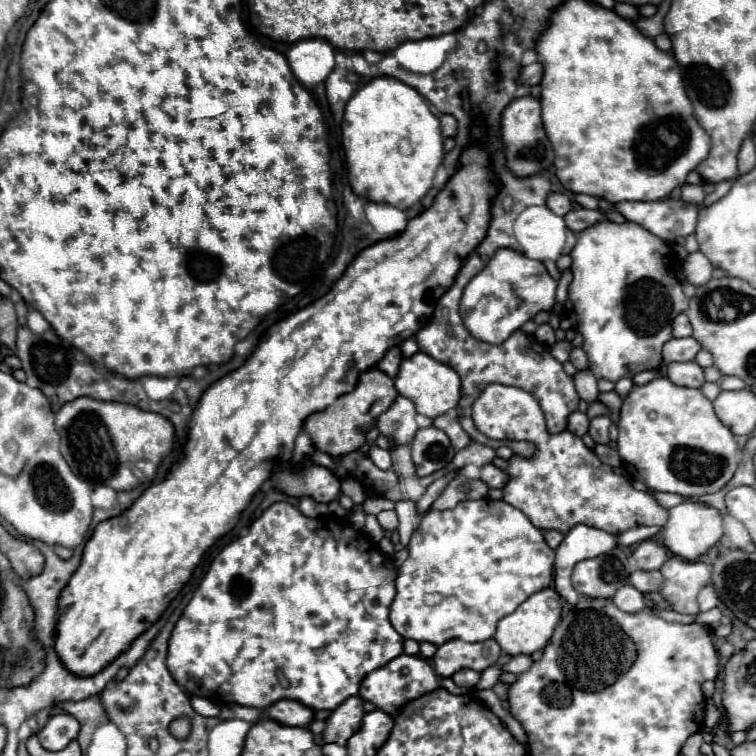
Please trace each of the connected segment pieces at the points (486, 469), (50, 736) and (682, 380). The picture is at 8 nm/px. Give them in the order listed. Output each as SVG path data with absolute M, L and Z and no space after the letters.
M494 464L482 466L480 472L482 472L482 476L480 476L482 482L486 482L490 488L502 488L506 484L506 480L508 480L508 476L500 468L496 468Z
M62 712L48 718L46 726L38 732L38 740L44 750L58 752L58 750L64 750L72 740L76 740L78 732L80 732L78 720Z
M672 362L668 364L666 376L676 386L700 388L704 384L704 372L696 362Z

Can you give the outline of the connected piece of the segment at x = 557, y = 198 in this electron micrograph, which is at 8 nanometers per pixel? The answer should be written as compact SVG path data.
M552 192L550 198L546 200L546 206L558 214L558 216L564 216L566 212L572 210L572 200L566 196L566 194L560 194L560 192Z

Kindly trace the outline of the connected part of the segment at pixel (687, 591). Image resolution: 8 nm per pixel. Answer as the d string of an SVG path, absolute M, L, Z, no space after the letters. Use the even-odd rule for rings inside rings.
M670 556L660 568L664 586L660 596L670 602L672 610L682 614L698 614L696 596L710 582L710 566L700 560L684 560L678 556Z

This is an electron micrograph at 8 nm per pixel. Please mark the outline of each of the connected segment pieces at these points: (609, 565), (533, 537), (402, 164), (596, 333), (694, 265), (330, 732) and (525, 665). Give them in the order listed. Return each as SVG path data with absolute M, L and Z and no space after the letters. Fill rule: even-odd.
M614 548L608 554L578 562L572 572L572 586L592 598L610 598L618 588L628 584L630 572L628 556L620 548Z
M466 500L450 510L430 510L408 542L408 558L398 568L396 598L390 604L390 622L402 638L440 646L452 638L484 642L496 634L500 618L512 614L528 596L548 588L554 578L554 550L546 544L526 514L504 500Z
M372 78L368 84L356 90L346 104L342 122L342 144L348 162L348 180L354 194L364 196L372 202L386 202L400 210L408 210L410 206L420 202L432 188L434 174L442 164L442 142L444 138L440 132L440 120L430 112L428 102L422 98L422 94L418 94L412 86L406 86L398 78Z
M596 222L578 234L578 242L570 252L572 282L568 286L564 317L582 335L582 348L590 358L590 370L596 378L618 382L620 378L632 378L642 370L654 370L662 364L662 346L672 338L670 320L684 312L690 302L670 268L668 254L672 254L672 246L666 240L634 222Z
M694 252L684 260L684 274L692 286L702 286L702 282L708 282L712 278L712 270L714 266L702 252Z
M358 696L346 698L342 706L332 710L332 714L326 720L326 728L322 732L324 742L338 742L344 746L348 738L360 728L364 710L362 710L362 700Z
M518 654L514 656L506 666L504 666L504 672L514 672L514 674L522 674L526 672L530 666L532 666L532 656L524 656L524 654Z

